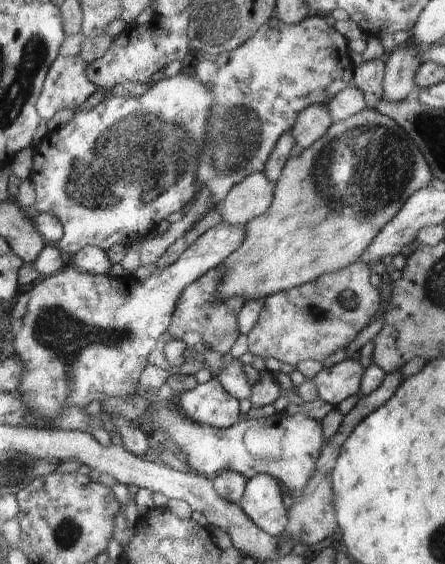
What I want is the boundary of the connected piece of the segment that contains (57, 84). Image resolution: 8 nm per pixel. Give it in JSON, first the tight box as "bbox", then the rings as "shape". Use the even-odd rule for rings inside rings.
{"bbox":[36,55,97,120],"shape":[[[79,55],[57,58],[44,80],[43,92],[36,102],[41,120],[49,120],[63,108],[78,110],[97,90],[88,78],[88,64]]]}

